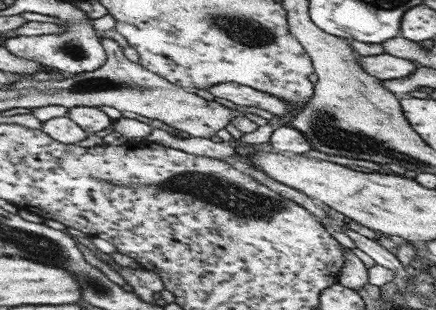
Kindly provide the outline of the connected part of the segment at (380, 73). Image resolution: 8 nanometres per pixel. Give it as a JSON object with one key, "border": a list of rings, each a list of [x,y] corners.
{"border":[[[385,52],[375,56],[358,55],[358,63],[367,74],[382,80],[393,80],[409,76],[417,67],[410,59],[397,58]]]}

